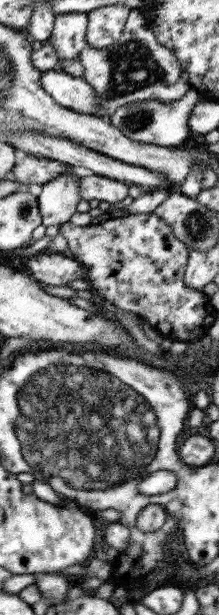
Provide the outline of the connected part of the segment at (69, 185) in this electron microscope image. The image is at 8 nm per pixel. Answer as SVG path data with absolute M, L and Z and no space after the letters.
M71 168L42 185L37 200L42 226L58 226L64 224L74 212L81 199L78 194L77 180Z

